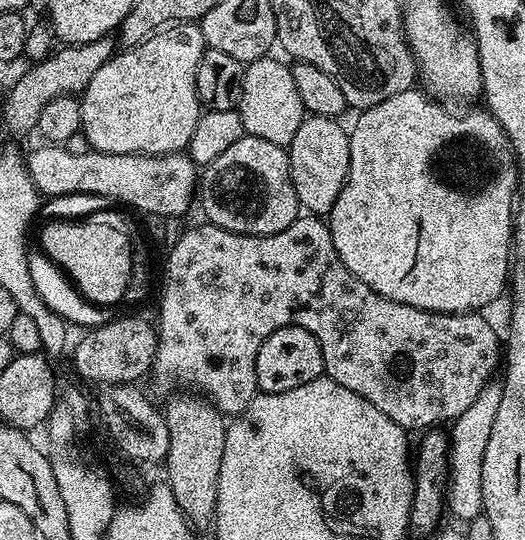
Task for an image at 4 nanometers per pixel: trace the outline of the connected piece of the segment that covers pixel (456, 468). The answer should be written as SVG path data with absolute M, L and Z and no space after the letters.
M492 379L481 391L481 395L477 395L477 399L473 399L472 405L469 406L469 411L461 411L461 415L456 417L449 425L451 450L449 451L445 509L450 516L452 513L460 523L472 521L475 517L480 516L483 511L483 500L481 499L481 463L485 460L485 446L489 444L489 435L493 432L493 423L495 422L497 411L501 404L502 390L502 380Z

